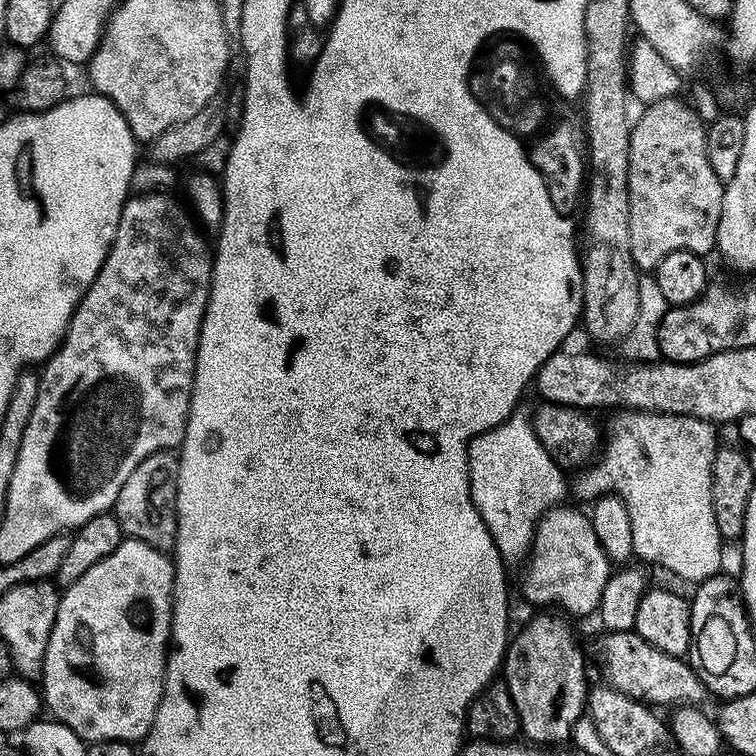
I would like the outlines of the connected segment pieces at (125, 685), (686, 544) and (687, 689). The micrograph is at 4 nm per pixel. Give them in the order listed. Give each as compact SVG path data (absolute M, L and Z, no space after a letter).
M125 538L120 541L118 550L102 562L90 566L78 582L63 589L58 606L58 614L54 618L54 630L48 639L48 657L46 660L46 677L48 676L48 696L52 699L49 712L61 724L74 730L81 740L96 743L104 740L122 740L128 743L140 742L152 728L152 720L156 717L157 708L163 696L164 676L167 668L167 654L170 650L170 633L172 630L172 587L176 581L176 569L173 561L165 553L141 540Z
M620 410L616 413L608 430L606 426L606 439L598 459L575 473L577 494L587 502L605 494L620 496L633 526L633 550L637 557L641 556L641 561L649 560L691 582L717 575L721 571L722 537L718 522L714 522L712 505L712 463L718 447L716 432L712 429L715 427L694 416L672 416L669 412Z
M635 630L629 632L605 631L600 640L600 668L604 671L607 687L617 688L622 694L649 705L678 706L701 703L706 689L687 659L671 656L644 641Z

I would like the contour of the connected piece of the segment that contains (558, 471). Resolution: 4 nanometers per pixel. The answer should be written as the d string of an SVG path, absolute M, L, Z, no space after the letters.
M513 412L498 426L468 441L470 498L508 566L527 560L540 516L565 499L565 473L543 449L531 419L522 412Z

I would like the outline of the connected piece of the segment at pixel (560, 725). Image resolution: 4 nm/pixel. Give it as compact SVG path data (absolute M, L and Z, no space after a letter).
M548 610L537 612L540 613L517 636L515 633L511 637L502 661L502 679L510 686L510 698L514 698L514 707L518 710L521 733L537 746L557 746L571 737L576 720L585 715L590 686L585 683L584 656L572 637L568 620L560 614L551 616Z

